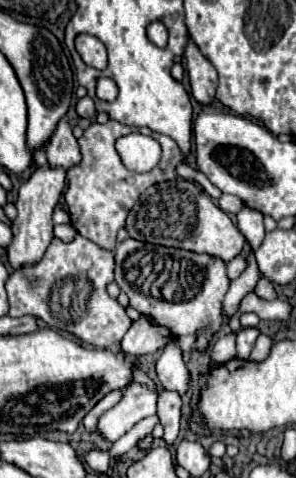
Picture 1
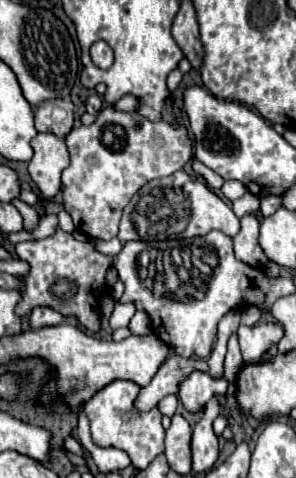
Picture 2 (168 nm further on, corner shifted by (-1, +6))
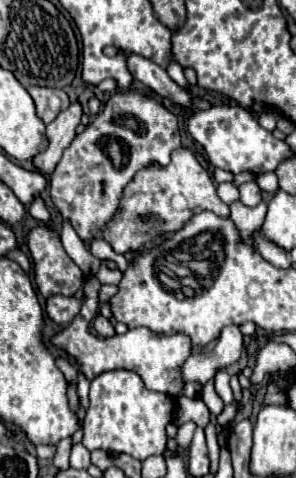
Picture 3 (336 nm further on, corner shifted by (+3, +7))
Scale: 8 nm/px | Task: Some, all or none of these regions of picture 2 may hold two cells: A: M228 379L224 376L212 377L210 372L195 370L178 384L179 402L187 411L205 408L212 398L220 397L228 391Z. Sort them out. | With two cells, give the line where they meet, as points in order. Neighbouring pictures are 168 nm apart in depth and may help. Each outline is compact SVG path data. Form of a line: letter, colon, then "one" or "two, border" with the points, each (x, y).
A: one

